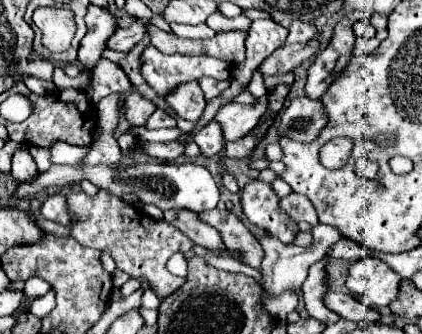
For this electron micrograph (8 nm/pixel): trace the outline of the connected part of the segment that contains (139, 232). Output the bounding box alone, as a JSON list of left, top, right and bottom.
[67,189,194,299]

